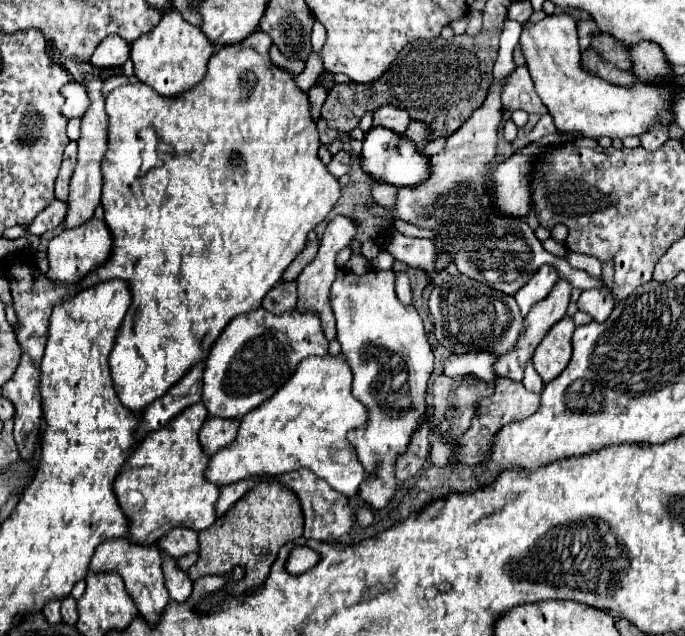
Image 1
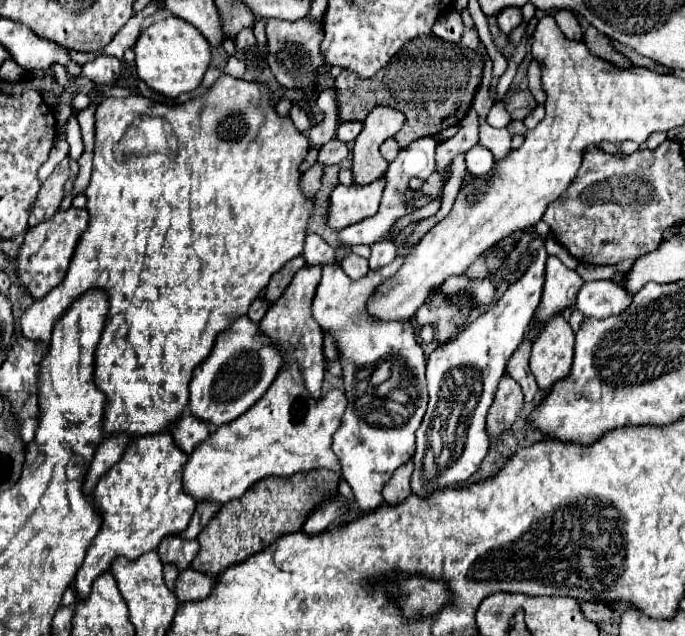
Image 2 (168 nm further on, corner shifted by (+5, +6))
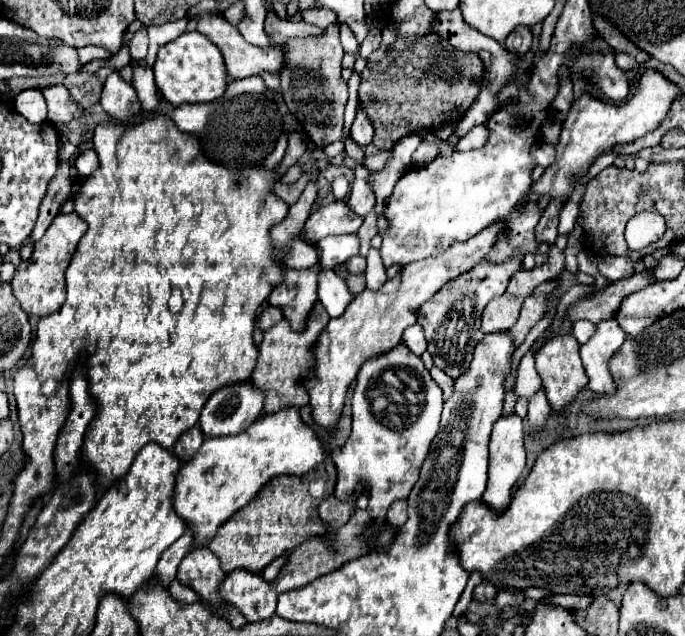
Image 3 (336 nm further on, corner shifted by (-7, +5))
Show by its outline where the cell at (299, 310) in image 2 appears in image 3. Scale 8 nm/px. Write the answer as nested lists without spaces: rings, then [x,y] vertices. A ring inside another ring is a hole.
[[[316,303],[316,307],[312,309],[312,315],[308,317],[306,329],[302,333],[292,331],[288,327],[288,321],[284,319],[280,325],[272,327],[272,331],[264,333],[264,339],[258,347],[258,361],[252,371],[252,383],[260,391],[264,391],[264,411],[268,415],[278,413],[280,409],[286,409],[286,407],[308,405],[308,393],[304,391],[302,379],[312,369],[312,343],[316,341],[316,335],[324,331],[328,321],[330,321],[328,313],[324,311],[324,307],[320,307],[320,303]]]

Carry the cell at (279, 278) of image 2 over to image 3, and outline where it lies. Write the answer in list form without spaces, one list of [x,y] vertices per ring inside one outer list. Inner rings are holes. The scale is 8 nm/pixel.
[[[266,307],[266,309],[262,311],[256,327],[262,329],[262,331],[268,331],[270,327],[274,327],[274,325],[280,323],[280,321],[282,321],[282,313],[280,313],[276,307]]]

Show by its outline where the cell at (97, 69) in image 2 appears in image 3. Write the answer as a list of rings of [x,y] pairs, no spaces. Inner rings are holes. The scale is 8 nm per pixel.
[[[114,71],[102,89],[102,99],[100,99],[102,109],[106,115],[118,123],[134,123],[142,113],[140,113],[140,101],[136,97],[136,91],[132,85],[124,83]]]

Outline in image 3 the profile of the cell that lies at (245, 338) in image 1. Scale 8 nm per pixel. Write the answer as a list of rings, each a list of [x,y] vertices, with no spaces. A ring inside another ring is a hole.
[[[238,383],[224,387],[208,399],[202,409],[198,427],[204,437],[238,435],[246,431],[264,409],[264,395],[252,383]]]

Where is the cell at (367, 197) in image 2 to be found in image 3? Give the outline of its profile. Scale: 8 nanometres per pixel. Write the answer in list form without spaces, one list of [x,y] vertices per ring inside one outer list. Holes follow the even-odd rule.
[[[336,201],[326,207],[316,209],[304,223],[302,235],[308,243],[316,243],[322,237],[328,235],[346,235],[356,233],[362,225],[362,219],[358,215],[352,215],[346,207],[346,203]]]

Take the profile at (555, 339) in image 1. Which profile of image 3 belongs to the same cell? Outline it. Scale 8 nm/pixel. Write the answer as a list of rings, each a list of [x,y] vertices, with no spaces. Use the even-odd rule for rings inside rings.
[[[556,335],[550,341],[546,341],[536,353],[536,371],[542,377],[548,403],[556,413],[564,413],[564,409],[588,385],[588,377],[580,361],[580,345],[572,335]]]

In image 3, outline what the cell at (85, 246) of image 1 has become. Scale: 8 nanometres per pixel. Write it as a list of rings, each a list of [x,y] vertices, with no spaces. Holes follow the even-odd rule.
[[[58,213],[56,219],[52,221],[52,225],[48,227],[48,231],[44,233],[44,237],[40,239],[40,243],[36,243],[32,257],[18,265],[18,269],[10,281],[10,287],[12,287],[14,297],[20,301],[22,309],[28,315],[48,317],[64,305],[64,299],[66,299],[64,271],[66,271],[84,231],[86,231],[86,223],[76,213],[68,213],[68,215]]]

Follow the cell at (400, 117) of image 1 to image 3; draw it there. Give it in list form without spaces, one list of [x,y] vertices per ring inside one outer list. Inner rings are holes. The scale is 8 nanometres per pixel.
[[[358,165],[354,169],[354,181],[352,181],[352,189],[350,189],[350,197],[344,201],[352,213],[356,213],[358,217],[366,215],[372,207],[374,207],[374,193],[370,189],[370,185],[366,183],[370,171],[364,169],[362,165]]]

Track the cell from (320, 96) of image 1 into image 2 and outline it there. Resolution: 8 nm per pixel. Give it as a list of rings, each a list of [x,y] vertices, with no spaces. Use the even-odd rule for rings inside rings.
[[[294,104],[292,108],[290,108],[290,116],[292,116],[292,120],[294,120],[294,124],[296,124],[296,128],[300,130],[300,132],[304,132],[304,130],[308,130],[310,128],[310,114],[304,110],[304,108],[300,108],[298,104]]]

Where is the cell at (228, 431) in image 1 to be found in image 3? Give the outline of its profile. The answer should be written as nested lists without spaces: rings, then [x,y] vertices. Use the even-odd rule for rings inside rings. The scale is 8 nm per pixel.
[[[192,427],[192,431],[186,431],[186,433],[178,439],[178,443],[176,443],[176,447],[174,447],[172,453],[174,453],[182,463],[186,463],[186,461],[200,449],[202,441],[204,441],[202,431],[198,431],[198,427]]]

